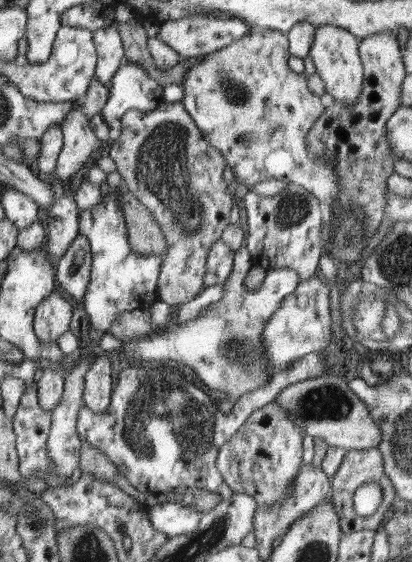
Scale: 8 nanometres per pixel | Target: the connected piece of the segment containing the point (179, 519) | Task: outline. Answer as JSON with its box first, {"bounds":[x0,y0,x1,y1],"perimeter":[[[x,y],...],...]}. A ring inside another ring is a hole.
{"bounds":[147,499,202,538],"perimeter":[[[171,499],[148,508],[147,515],[152,526],[168,538],[194,531],[202,516],[193,505],[182,506]]]}

